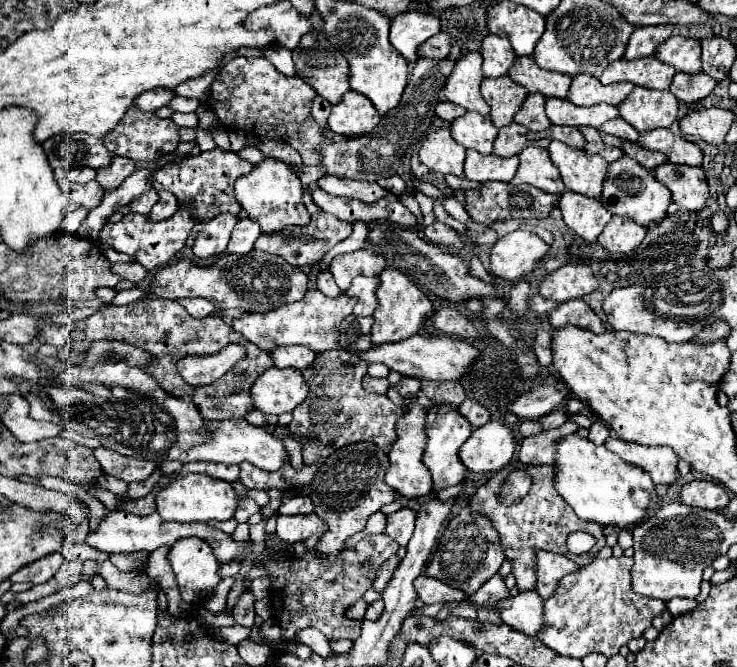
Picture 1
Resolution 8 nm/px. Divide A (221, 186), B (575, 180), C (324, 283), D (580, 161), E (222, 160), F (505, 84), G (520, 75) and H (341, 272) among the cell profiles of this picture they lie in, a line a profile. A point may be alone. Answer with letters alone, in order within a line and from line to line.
A E
B D
C
F
G
H

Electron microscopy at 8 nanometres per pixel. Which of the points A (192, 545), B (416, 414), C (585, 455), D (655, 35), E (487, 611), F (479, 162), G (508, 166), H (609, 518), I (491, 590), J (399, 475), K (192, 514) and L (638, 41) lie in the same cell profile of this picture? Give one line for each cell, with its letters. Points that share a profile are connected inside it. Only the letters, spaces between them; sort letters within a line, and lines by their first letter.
A
B J
C H
D L
E I
F G
K

